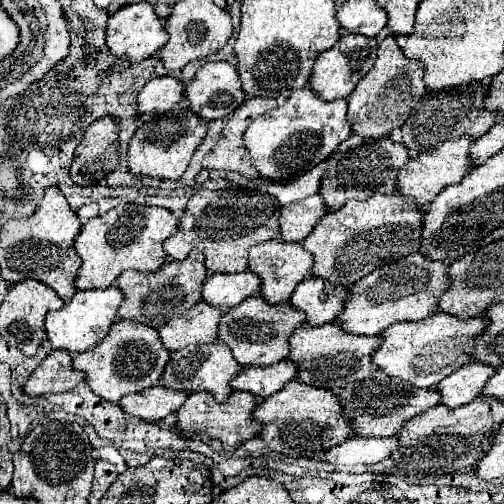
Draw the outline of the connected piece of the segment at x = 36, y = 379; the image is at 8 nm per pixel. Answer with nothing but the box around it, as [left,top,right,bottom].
[25,351,85,395]

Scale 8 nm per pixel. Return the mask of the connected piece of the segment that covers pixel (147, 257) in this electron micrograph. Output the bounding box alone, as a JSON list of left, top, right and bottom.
[75,203,179,289]

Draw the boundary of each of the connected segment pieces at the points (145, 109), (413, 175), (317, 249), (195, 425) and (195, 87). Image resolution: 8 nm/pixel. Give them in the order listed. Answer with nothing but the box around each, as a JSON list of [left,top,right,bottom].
[[139,77,185,113],[397,139,473,207],[303,195,423,285],[177,391,259,451],[187,63,247,119]]

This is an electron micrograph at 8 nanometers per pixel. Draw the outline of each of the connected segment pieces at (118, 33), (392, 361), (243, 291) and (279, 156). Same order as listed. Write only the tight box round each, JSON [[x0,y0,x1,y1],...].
[[107,3,167,63],[373,311,487,387],[203,273,259,309],[243,89,351,181]]

